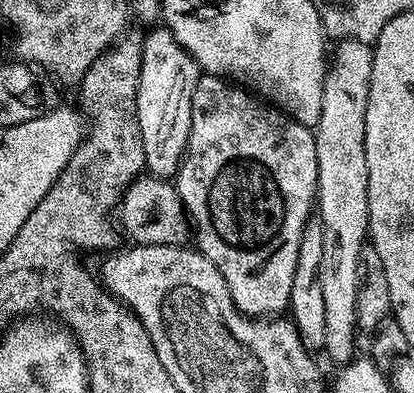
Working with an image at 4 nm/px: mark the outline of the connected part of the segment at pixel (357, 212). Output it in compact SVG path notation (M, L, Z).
M339 40L333 46L332 60L324 79L320 123L312 129L318 164L316 211L324 227L324 260L320 270L324 290L324 353L338 367L355 360L354 336L360 332L356 299L362 259L370 232L364 115L368 111L373 58L373 48L364 42Z

